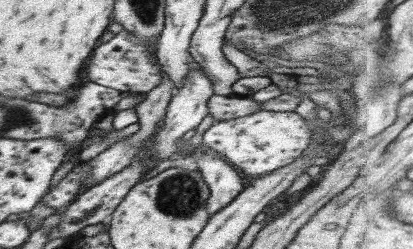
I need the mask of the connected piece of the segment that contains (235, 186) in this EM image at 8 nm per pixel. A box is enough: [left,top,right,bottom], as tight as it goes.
[196,146,242,217]

